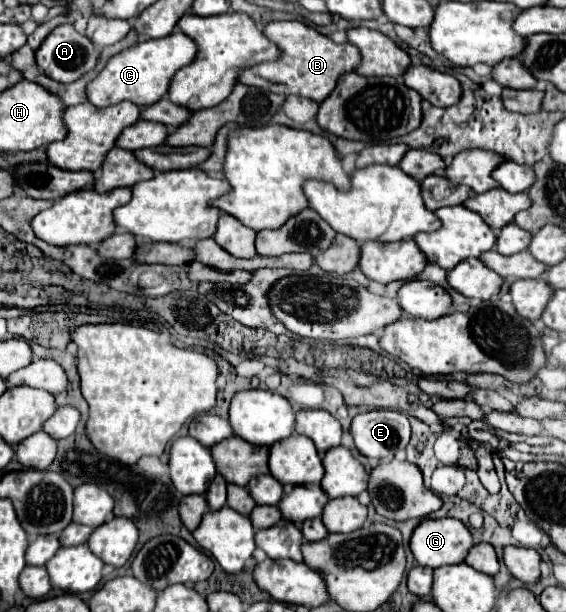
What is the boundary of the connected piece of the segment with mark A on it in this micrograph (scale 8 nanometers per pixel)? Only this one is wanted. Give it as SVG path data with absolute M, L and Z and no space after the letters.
M72 24L56 26L36 52L36 62L46 76L58 82L74 82L94 70L100 60L100 50L86 36L74 30Z

